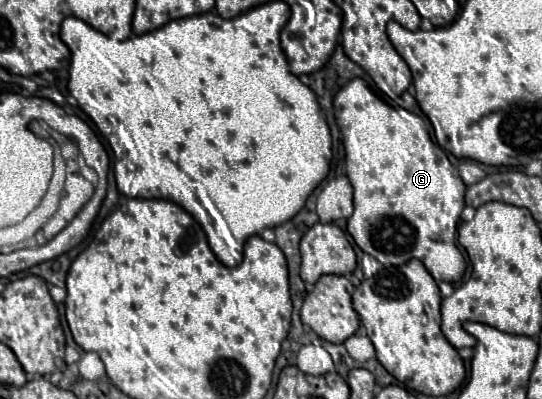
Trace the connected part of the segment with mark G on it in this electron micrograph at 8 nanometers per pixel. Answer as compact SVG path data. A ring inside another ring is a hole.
M353 78L333 100L335 118L345 146L347 178L353 186L355 210L347 220L347 230L355 244L379 260L383 266L401 266L417 258L431 272L435 282L459 282L465 274L465 258L455 244L458 224L465 202L466 185L445 150L433 144L423 118L403 108L389 106L377 98L361 78Z

